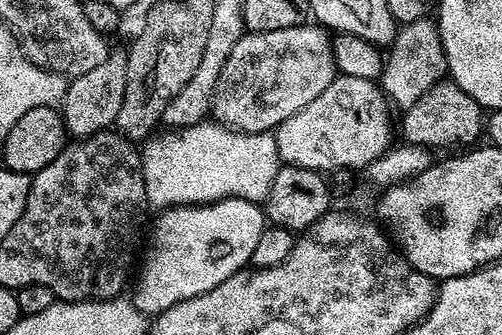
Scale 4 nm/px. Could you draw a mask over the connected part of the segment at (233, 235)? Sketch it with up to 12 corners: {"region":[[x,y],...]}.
{"region":[[245,198],[170,206],[130,301],[145,316],[251,263],[266,229]]}

